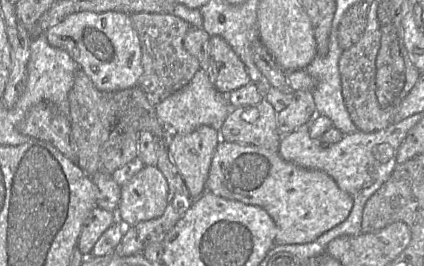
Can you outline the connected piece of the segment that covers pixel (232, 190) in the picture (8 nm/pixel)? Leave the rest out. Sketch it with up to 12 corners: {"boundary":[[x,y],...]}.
{"boundary":[[220,142],[206,191],[263,208],[275,245],[343,222],[352,197],[279,152]]}

